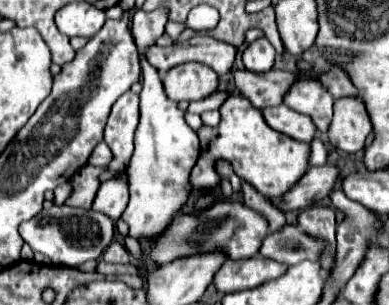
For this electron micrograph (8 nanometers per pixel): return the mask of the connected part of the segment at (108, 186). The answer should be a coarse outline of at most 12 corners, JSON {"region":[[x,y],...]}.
{"region":[[126,173],[100,185],[92,209],[118,221],[128,205]]}

